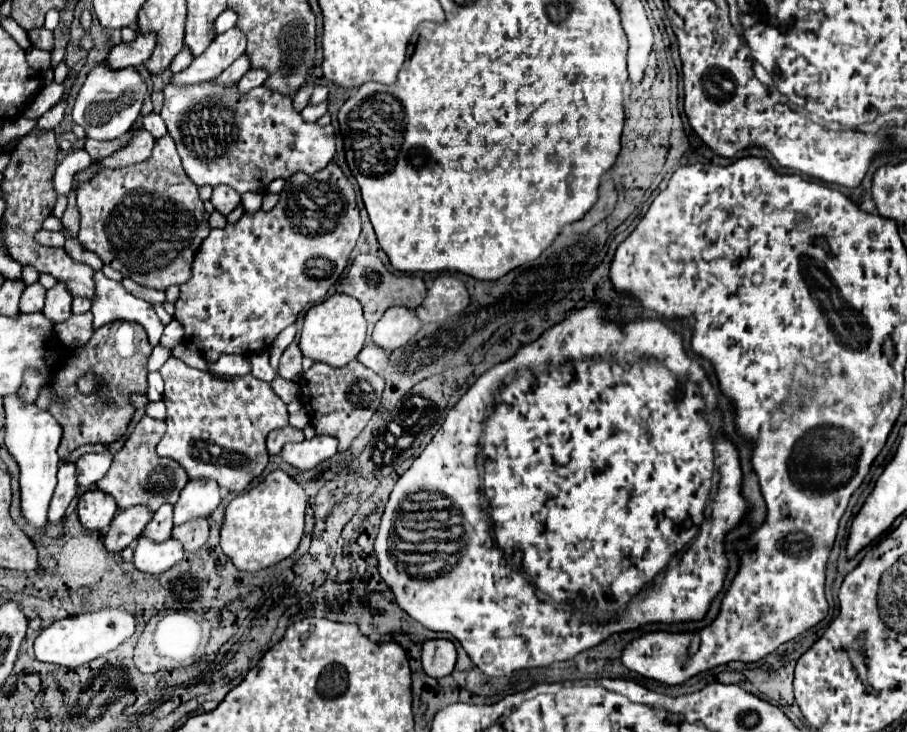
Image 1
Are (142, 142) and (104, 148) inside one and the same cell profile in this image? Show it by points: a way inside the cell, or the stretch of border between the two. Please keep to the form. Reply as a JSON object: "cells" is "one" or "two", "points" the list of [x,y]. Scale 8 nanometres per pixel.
{"cells":"two","points":[[98,162],[105,157],[114,155],[119,149],[129,145],[134,137],[134,132]]}

